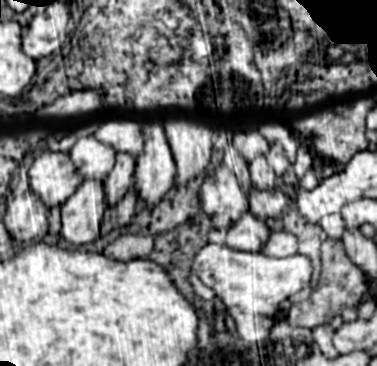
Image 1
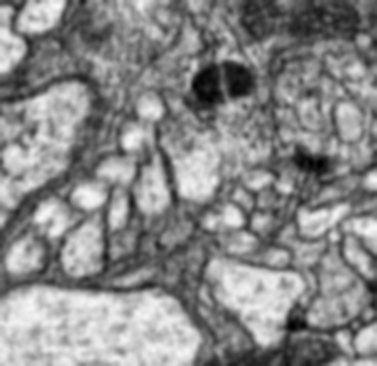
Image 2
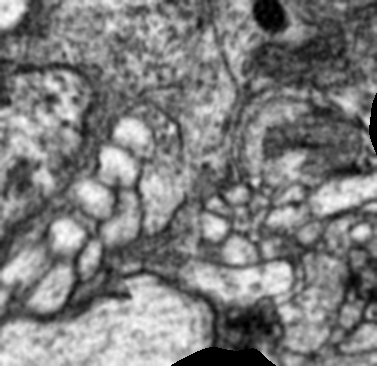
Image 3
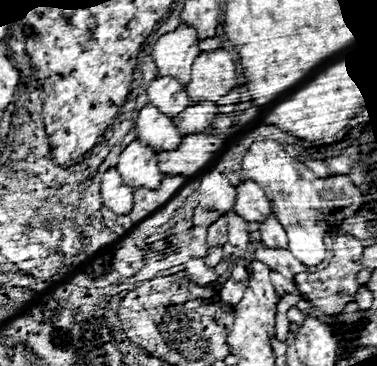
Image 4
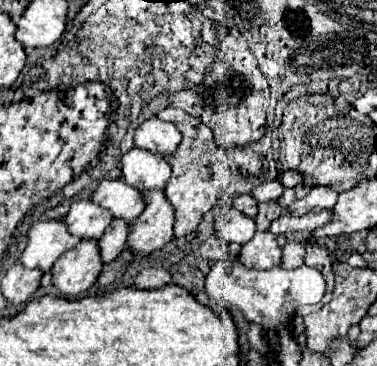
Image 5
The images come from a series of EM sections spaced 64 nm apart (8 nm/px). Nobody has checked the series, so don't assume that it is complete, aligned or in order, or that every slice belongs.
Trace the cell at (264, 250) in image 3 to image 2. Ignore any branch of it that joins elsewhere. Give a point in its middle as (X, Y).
(273, 257)

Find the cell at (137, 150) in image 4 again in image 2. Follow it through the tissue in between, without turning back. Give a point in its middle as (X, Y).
(135, 138)

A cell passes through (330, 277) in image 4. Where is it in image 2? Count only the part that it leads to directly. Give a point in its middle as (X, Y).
(344, 292)

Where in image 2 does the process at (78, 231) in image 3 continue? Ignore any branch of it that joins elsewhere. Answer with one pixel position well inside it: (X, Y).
(86, 194)

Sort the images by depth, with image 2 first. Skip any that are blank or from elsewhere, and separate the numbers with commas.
2, 1, 4, 5, 3

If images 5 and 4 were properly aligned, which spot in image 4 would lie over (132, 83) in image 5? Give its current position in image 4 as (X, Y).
(71, 194)

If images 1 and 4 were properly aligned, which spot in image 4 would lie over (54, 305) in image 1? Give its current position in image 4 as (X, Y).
(278, 21)

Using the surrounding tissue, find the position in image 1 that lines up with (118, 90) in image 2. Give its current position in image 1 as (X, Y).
(118, 97)

